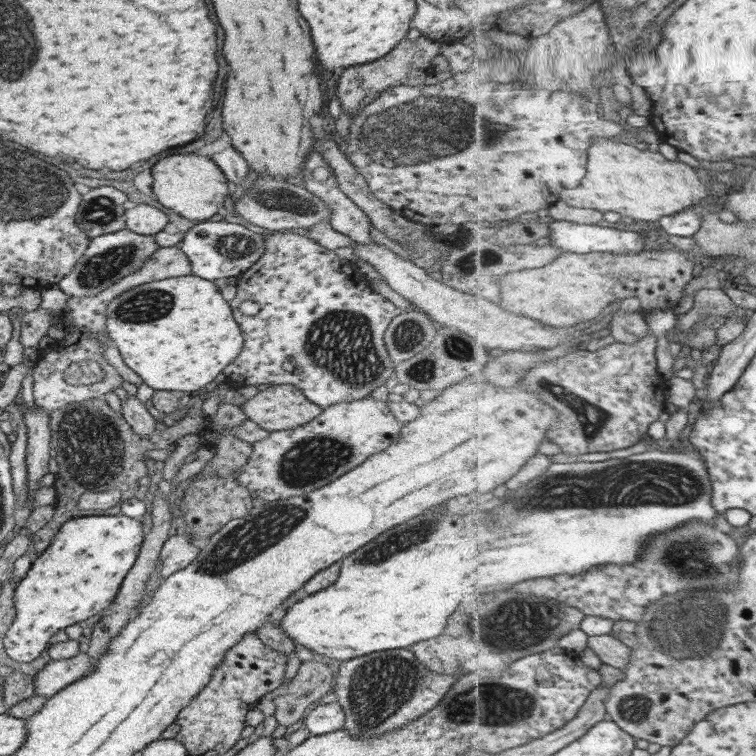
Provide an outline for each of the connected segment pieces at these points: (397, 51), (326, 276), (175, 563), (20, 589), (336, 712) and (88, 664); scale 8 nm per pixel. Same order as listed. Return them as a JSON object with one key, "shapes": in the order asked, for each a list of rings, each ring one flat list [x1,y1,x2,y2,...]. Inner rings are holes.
{"shapes":[[[417,37,414,40,403,38,385,56,365,64,357,64,344,68,338,80,335,95,340,102,340,108,347,115,356,115,362,106,373,100,386,88,423,84,429,71,432,71,431,60,440,54,440,43,427,37]],[[265,229,259,231,261,238,263,238,263,255,261,259,257,260,249,269,239,274,237,277,235,289,237,292,235,298,229,302,231,306,231,312,233,312,233,318,241,330,241,336,243,336,243,348,241,352,237,354,237,358,233,358,233,362,229,362,229,366,223,368,223,376,233,380,233,382,239,382,247,386,257,386,258,384,287,384,293,385,301,391,301,394,313,404,320,406,321,408,327,408,333,404,339,404,340,402,351,402,352,400,359,400,365,398,375,388,383,385,387,378,391,377,395,373,395,366,389,359,384,342,381,340,381,334,387,328,389,321,397,316,403,310,395,308,391,302,387,301,383,296,376,294,370,290,368,280,353,266,351,263,343,262,339,260,337,256,331,250,325,250,321,248,317,242,309,240,306,233,302,231,273,231,269,232],[243,300,250,300,259,305,259,311,253,316,245,316,241,314,235,306,239,306]],[[179,532,167,537,158,552,159,576,169,576,172,572,185,568,199,554,201,544,191,542,186,533]],[[91,515,67,519,59,532,51,538,45,552,33,560,29,572,14,588,14,615,12,625,2,638,4,653,17,662,31,662,47,647,49,637,59,629,80,623,106,609,114,599,121,580,137,558,144,532,137,518,125,515]],[[335,701,331,704,312,705,302,721,310,735,319,735,342,729,344,720,343,710]],[[79,652,65,660,50,660,34,674,32,680,34,694,45,698,55,694,70,682,90,673,94,662,95,659,87,653]]]}

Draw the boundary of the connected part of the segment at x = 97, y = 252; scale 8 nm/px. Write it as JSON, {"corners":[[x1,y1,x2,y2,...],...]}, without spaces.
{"corners":[[123,228,111,234,97,236,89,239,89,245,85,252,81,254,81,259,75,262,73,270,63,275,58,280,58,288,68,297,85,297,97,295,97,293,115,285,115,282,121,280,128,274,133,274,143,263,157,251,157,244,153,240,153,235,141,236,134,234]]}

